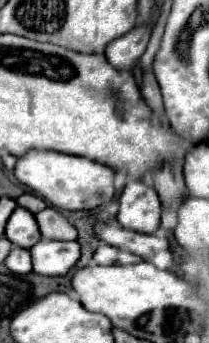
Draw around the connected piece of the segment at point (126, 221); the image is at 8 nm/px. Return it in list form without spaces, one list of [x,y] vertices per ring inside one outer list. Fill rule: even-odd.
[[[128,181],[120,195],[118,223],[124,229],[152,235],[160,227],[160,199],[144,181]]]

